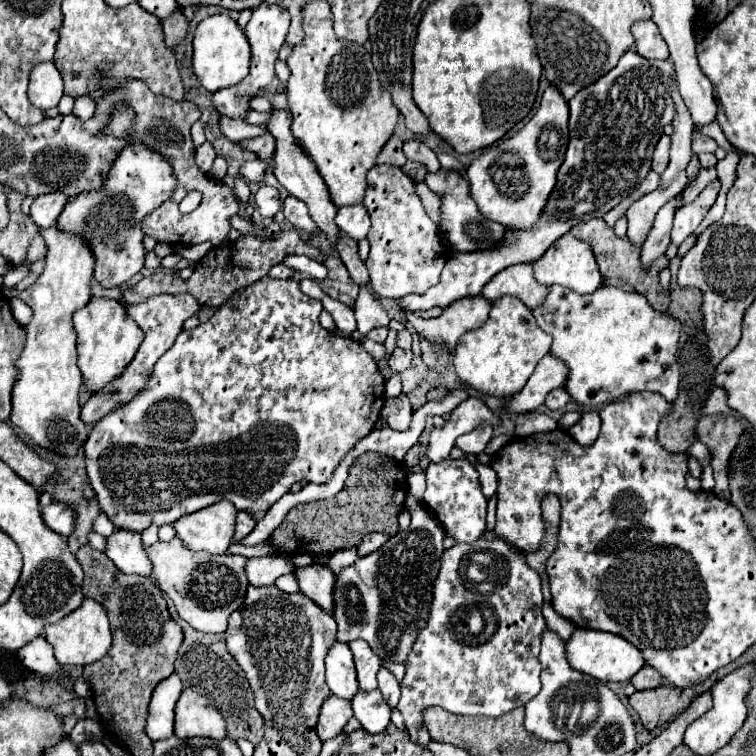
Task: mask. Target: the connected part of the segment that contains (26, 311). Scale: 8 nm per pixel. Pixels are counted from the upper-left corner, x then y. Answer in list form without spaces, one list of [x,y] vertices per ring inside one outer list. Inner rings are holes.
[[[11,298],[9,306],[11,306],[11,312],[13,312],[13,318],[19,324],[27,324],[27,318],[31,318],[31,308],[23,300],[19,300],[19,298]]]

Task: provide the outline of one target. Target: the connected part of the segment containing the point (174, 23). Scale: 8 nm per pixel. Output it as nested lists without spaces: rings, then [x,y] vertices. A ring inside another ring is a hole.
[[[177,6],[177,10],[163,20],[163,32],[165,32],[165,40],[167,40],[167,46],[175,46],[177,42],[181,42],[185,36],[187,36],[187,18],[183,16],[181,12],[181,6]]]

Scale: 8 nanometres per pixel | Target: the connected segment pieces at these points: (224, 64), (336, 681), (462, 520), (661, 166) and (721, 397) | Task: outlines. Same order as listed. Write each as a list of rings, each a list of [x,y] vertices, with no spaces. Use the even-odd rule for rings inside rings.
[[[209,16],[199,22],[193,38],[193,72],[205,90],[217,92],[243,80],[249,72],[249,60],[251,48],[247,44],[247,36],[235,20],[229,16]]]
[[[335,642],[327,654],[325,666],[327,666],[327,684],[331,692],[335,696],[351,700],[355,692],[359,692],[359,686],[357,686],[353,654],[349,646]]]
[[[445,458],[441,462],[429,464],[425,470],[427,490],[423,502],[435,514],[435,518],[443,524],[445,534],[455,538],[455,542],[473,542],[485,530],[485,514],[487,500],[481,492],[479,474],[475,466],[467,458]]]
[[[661,136],[657,148],[655,148],[655,154],[653,154],[653,170],[655,172],[663,172],[669,164],[669,146],[671,146],[671,140],[669,136]]]
[[[715,388],[715,390],[711,390],[711,394],[709,394],[709,398],[707,398],[707,402],[705,402],[705,406],[703,406],[703,414],[719,414],[719,412],[731,412],[731,414],[735,414],[737,416],[737,412],[735,410],[731,410],[731,408],[727,408],[725,406],[725,396],[727,394],[723,394],[721,392],[721,388]]]

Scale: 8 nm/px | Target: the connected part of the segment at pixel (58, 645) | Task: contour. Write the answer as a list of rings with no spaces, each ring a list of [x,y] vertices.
[[[83,600],[83,604],[69,612],[65,618],[45,626],[45,638],[53,644],[55,658],[63,666],[87,666],[103,658],[111,648],[111,630],[107,614],[103,612],[103,606],[95,604],[93,600]]]

